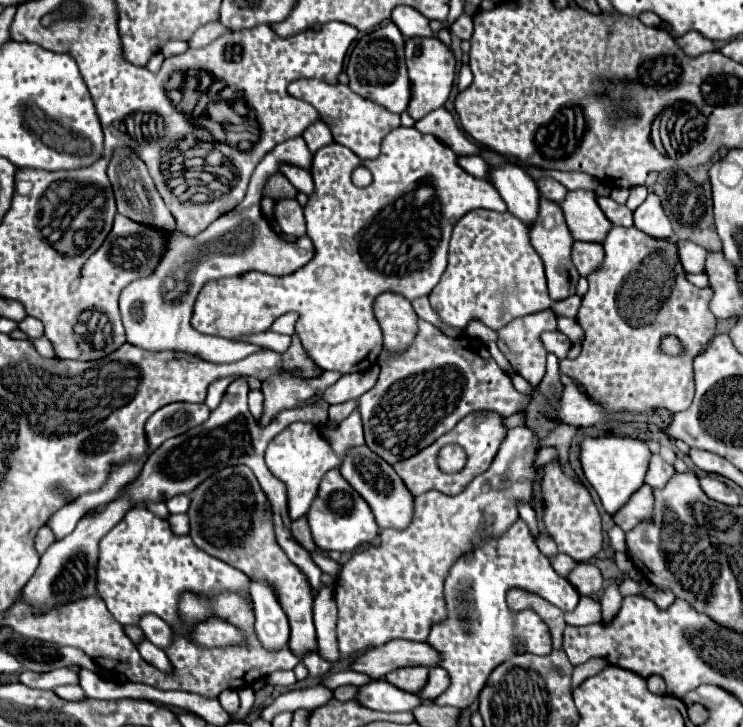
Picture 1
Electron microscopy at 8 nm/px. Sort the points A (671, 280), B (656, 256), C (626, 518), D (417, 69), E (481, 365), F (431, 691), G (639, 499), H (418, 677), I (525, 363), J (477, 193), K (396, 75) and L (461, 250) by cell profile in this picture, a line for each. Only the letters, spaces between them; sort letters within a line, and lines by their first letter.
A B
C G
D
E
F
H
I
J
K
L

